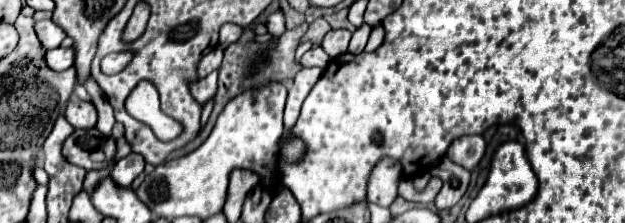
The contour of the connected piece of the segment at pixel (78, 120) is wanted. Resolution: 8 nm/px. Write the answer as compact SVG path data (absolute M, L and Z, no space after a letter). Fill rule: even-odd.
M69 101L65 117L75 129L91 129L97 125L97 109L89 101Z

